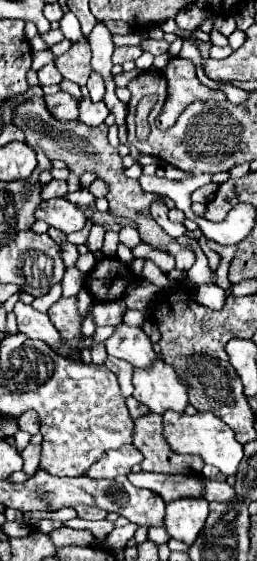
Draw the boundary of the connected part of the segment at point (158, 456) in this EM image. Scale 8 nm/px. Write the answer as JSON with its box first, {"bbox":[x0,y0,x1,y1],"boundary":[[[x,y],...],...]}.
{"bbox":[134,415,202,475],"boundary":[[[142,415],[134,421],[134,447],[144,455],[140,463],[142,471],[164,475],[200,475],[202,459],[198,455],[178,455],[170,451],[170,445],[162,433],[162,415]]]}

